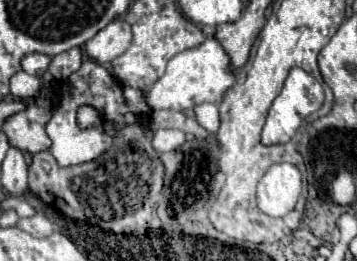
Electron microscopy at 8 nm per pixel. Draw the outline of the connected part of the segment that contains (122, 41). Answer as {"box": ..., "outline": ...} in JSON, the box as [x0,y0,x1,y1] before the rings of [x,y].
{"box":[84,19,132,63],"outline":[[[116,19],[110,25],[106,25],[88,45],[84,45],[90,59],[98,63],[108,63],[122,55],[132,41],[132,29],[124,19]]]}

